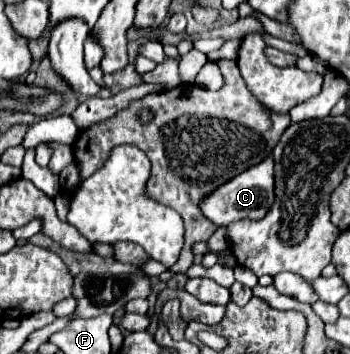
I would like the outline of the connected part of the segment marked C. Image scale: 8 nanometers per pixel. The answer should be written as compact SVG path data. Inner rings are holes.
M267 157L259 165L249 167L247 171L239 173L237 177L233 177L231 181L227 181L219 189L215 189L215 193L211 193L207 199L203 199L201 211L215 225L227 227L233 221L241 221L241 219L257 221L257 219L265 217L265 213L269 211L269 205L273 205L273 159L271 157Z

